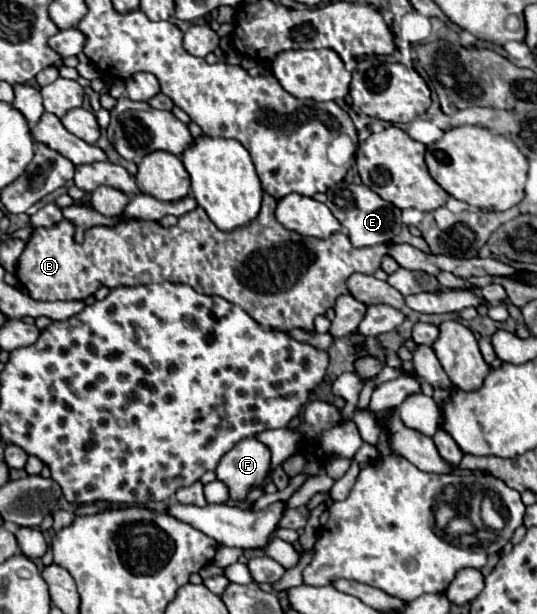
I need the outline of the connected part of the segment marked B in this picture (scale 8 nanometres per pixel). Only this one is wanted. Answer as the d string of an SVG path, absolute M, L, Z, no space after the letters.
M264 193L258 217L232 231L220 231L200 207L182 215L174 227L162 227L158 221L122 219L112 227L94 225L86 229L84 243L74 241L74 223L62 219L52 227L32 231L20 255L16 277L36 301L84 301L100 285L114 289L162 281L188 283L198 293L218 295L238 307L242 305L264 327L314 333L314 317L324 315L340 295L348 293L346 279L356 271L372 275L384 255L390 255L404 269L420 269L434 277L440 271L450 271L466 281L484 275L512 277L516 273L514 267L496 259L458 259L424 253L412 245L380 243L356 249L342 231L328 239L306 237L282 227L274 217L274 207L276 199Z

